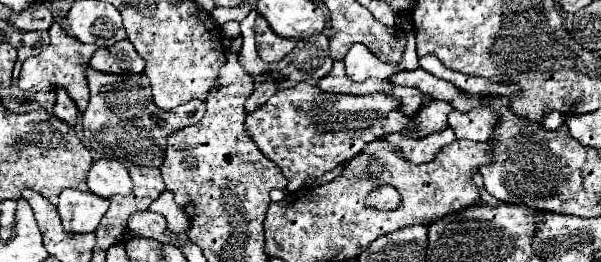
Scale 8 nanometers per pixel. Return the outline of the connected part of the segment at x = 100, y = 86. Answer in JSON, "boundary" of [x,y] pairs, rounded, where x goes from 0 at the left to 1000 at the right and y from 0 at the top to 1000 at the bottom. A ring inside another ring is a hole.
{"boundary":[[[150,271],[150,393],[136,431],[140,523],[153,576],[166,599],[216,607],[233,637],[266,637],[276,592],[276,531],[290,500],[326,477],[343,431],[343,401],[329,385],[306,393],[290,424],[270,424],[253,385],[253,347],[240,286],[170,286]]]}

